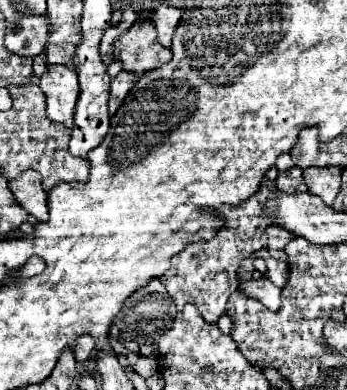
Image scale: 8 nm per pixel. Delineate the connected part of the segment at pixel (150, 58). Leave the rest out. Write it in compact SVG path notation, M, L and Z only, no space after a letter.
M140 21L114 43L114 55L122 61L126 71L134 71L142 77L144 71L156 69L170 61L172 51L158 43L152 21Z

